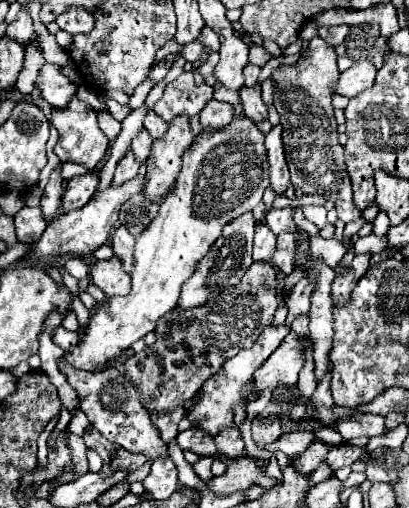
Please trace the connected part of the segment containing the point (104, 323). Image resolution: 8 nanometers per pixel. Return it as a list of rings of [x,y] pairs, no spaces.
[[[237,118],[231,124],[227,124],[223,130],[213,130],[207,134],[201,134],[195,138],[187,154],[183,156],[183,168],[177,176],[173,192],[165,198],[163,206],[159,208],[159,216],[151,222],[151,226],[137,236],[135,244],[135,262],[131,270],[131,292],[123,296],[115,296],[99,304],[89,320],[89,326],[85,328],[85,336],[75,344],[75,348],[67,350],[63,360],[71,364],[77,370],[87,372],[101,372],[105,366],[109,366],[113,360],[117,360],[125,350],[129,350],[137,340],[141,340],[145,334],[155,330],[155,322],[167,314],[167,310],[173,310],[179,300],[179,292],[183,282],[193,274],[195,262],[207,254],[211,248],[211,242],[219,238],[223,226],[231,222],[231,218],[237,218],[239,214],[245,214],[253,210],[267,188],[267,154],[263,146],[265,136],[259,132],[257,124],[249,118]]]

